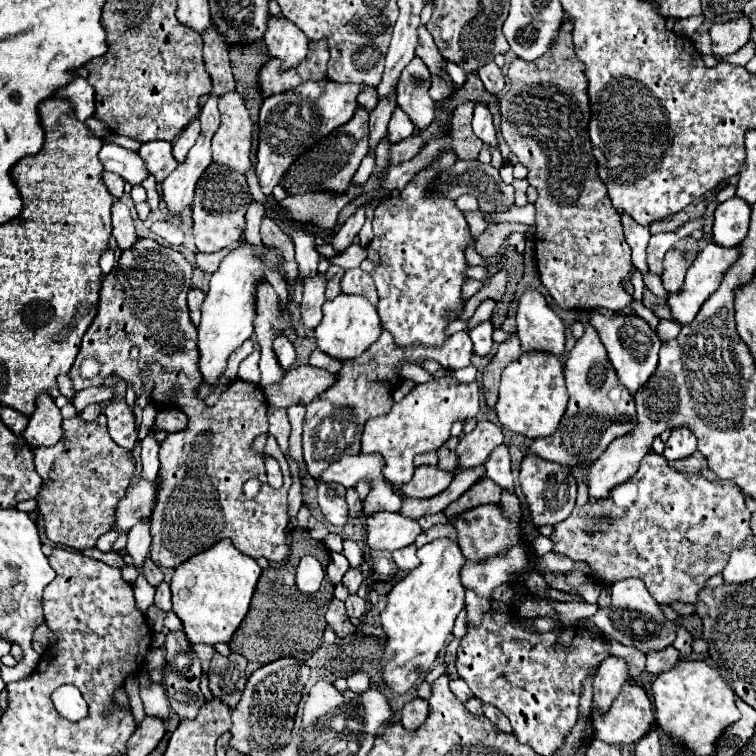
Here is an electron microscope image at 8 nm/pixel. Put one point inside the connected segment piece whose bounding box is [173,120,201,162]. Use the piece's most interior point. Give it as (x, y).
(184, 142)

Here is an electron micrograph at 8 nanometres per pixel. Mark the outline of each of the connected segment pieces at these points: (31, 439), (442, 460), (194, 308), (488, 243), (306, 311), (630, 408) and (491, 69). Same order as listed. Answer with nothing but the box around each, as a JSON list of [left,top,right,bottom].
[[23,394,61,446],[437,438,459,472],[187,290,205,326],[475,222,529,260],[301,274,325,330],[527,312,637,468],[479,62,505,94]]

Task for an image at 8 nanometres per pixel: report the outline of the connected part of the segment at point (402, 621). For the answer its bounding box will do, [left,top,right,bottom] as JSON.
[379,538,465,694]

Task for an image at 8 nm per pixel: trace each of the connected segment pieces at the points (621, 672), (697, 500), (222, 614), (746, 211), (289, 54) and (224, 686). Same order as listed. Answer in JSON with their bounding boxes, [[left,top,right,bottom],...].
[[591,656,627,714],[551,452,751,604],[171,540,261,646],[713,196,751,248],[263,16,309,70],[209,654,245,710]]

